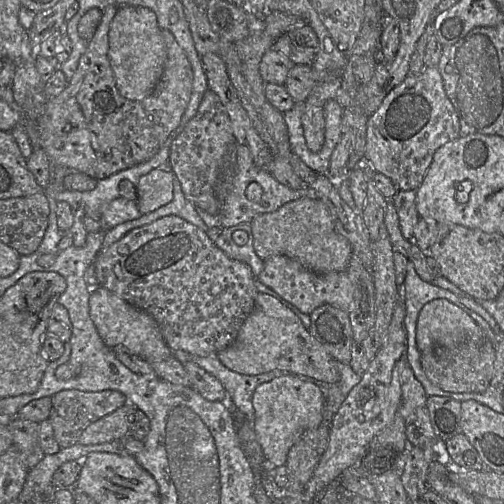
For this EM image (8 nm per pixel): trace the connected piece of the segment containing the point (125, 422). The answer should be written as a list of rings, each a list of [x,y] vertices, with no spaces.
[[[127,402],[112,413],[90,424],[81,434],[82,445],[102,444],[122,440],[130,434],[136,407]]]

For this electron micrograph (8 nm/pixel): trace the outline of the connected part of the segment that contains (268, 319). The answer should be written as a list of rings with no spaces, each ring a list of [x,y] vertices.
[[[260,292],[236,339],[230,346],[219,351],[217,358],[231,371],[245,375],[257,375],[278,369],[326,383],[335,383],[340,377],[334,366],[334,361],[337,360],[327,353],[300,319],[279,300]]]

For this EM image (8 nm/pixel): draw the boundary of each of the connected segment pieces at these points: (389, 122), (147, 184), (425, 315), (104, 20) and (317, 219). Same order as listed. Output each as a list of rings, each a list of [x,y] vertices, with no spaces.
[[[425,67],[416,76],[407,76],[384,98],[378,109],[368,117],[364,159],[376,173],[391,179],[398,191],[416,190],[422,183],[432,162],[434,152],[444,144],[459,138],[459,120],[455,108],[446,95],[437,67]]]
[[[157,168],[140,177],[136,186],[136,204],[142,215],[151,213],[172,201],[174,176],[172,171]]]
[[[445,299],[425,304],[416,323],[416,344],[420,353],[429,353],[443,344],[458,344],[459,339],[481,340],[485,337],[481,327],[462,309]]]
[[[109,5],[102,9],[101,21],[80,57],[75,73],[58,96],[47,98],[37,120],[40,146],[47,153],[52,167],[65,166],[96,180],[105,179],[155,156],[169,135],[179,126],[192,91],[193,73],[190,62],[174,35],[163,29],[161,33],[166,47],[166,63],[154,90],[140,101],[130,101],[120,95],[108,58],[109,26],[118,7],[120,6]]]
[[[303,197],[274,212],[260,214],[251,221],[250,227],[254,250],[262,260],[283,255],[297,260],[309,270],[328,273],[346,270],[353,255],[349,241],[335,231],[329,208],[317,198]]]

